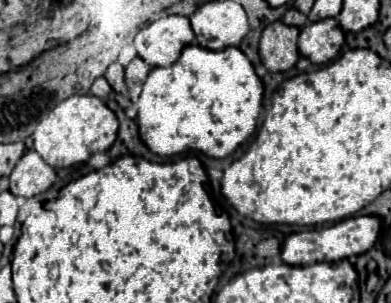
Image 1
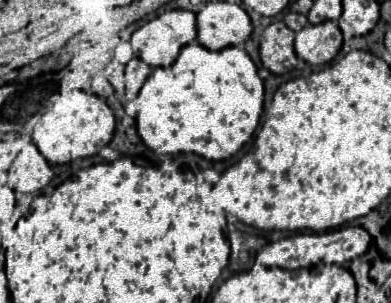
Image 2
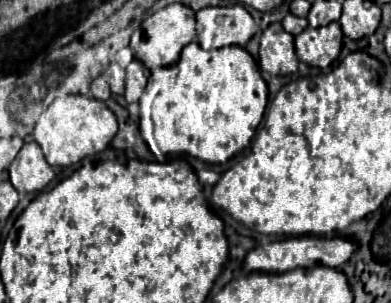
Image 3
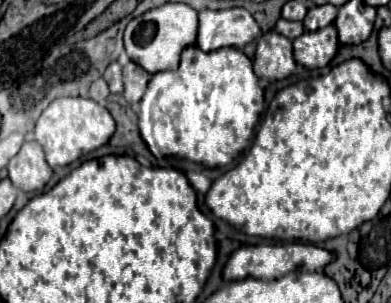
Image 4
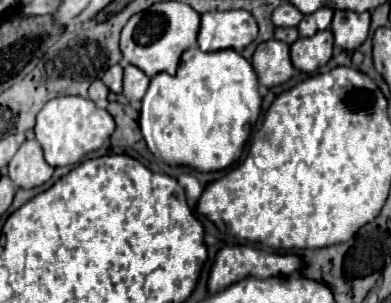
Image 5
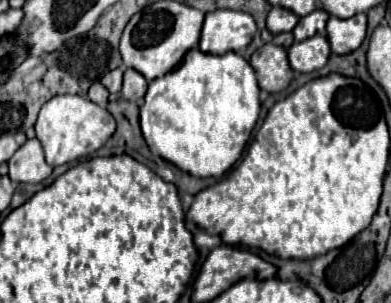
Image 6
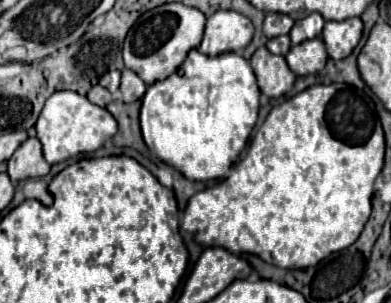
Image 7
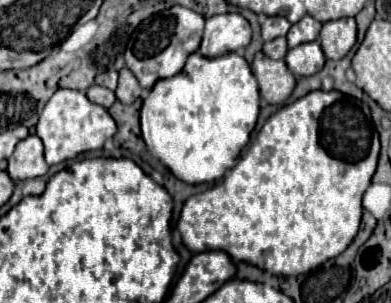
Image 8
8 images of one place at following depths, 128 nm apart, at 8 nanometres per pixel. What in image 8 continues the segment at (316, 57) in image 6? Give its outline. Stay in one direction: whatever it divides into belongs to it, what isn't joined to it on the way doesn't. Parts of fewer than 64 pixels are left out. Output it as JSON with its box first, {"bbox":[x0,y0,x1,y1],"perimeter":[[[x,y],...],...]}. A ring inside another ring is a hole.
{"bbox":[284,40,326,76],"perimeter":[[[314,40],[314,42],[306,42],[306,44],[300,44],[300,46],[292,48],[292,50],[288,50],[284,62],[286,62],[286,66],[290,68],[292,74],[312,76],[324,66],[326,56],[322,52],[320,42]]]}

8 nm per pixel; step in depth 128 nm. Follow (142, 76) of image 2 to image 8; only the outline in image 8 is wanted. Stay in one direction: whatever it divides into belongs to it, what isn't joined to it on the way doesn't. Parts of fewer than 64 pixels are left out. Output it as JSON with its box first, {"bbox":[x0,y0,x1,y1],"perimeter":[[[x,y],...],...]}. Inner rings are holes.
{"bbox":[116,68,142,104],"perimeter":[[[122,68],[118,88],[116,88],[116,98],[122,104],[132,104],[136,98],[140,98],[140,94],[142,94],[142,86],[138,84],[136,76],[128,68]]]}

